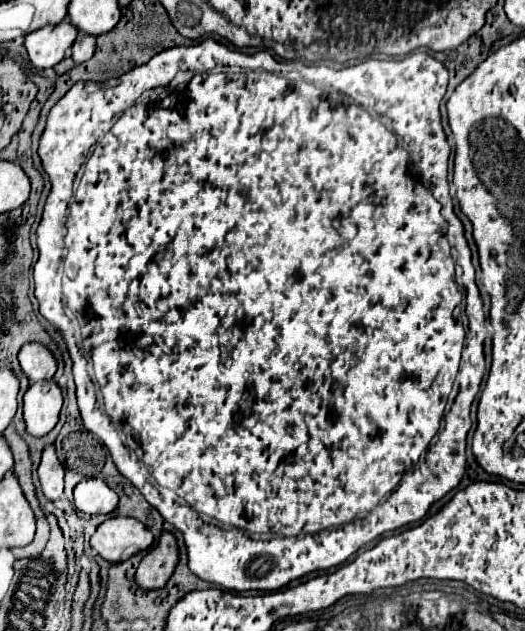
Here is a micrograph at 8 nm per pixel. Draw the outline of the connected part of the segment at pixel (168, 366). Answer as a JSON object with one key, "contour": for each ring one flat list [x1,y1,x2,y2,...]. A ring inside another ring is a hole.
{"contour":[[207,38,207,40,203,40,203,42,199,42,199,44,193,44,193,46,175,46,175,48,167,48,167,50,163,50,163,52,159,52,159,54,155,54,155,56,153,56,153,58,151,58,151,60,149,60,149,62,147,62,147,64,141,64,141,66,135,66,135,68,133,68,133,70,129,70,129,72,127,72,127,74,123,74,123,76,119,76,119,78,115,78,115,80,107,80,107,82,77,82,77,84,75,84,75,86,71,86,71,90,69,90,69,92,67,92,67,94,65,94,65,96,63,96,63,98,61,98,61,100,57,100,57,102,55,102,55,106,53,106,53,108,51,108,51,110,49,110,49,114,47,114,47,124,45,124,45,130,43,130,43,134,41,134,41,138,39,138,39,150,37,150,37,152,39,152,39,158,41,158,41,162,43,162,43,168,45,168,45,172,47,172,47,174,49,174,49,182,51,182,51,192,49,192,49,196,47,196,47,202,45,202,45,208,43,208,43,218,41,218,41,222,39,222,39,228,37,228,37,246,39,246,39,260,37,260,37,264,35,264,35,272,33,272,33,276,35,276,35,298,37,298,37,300,39,300,39,312,41,312,41,314,43,314,43,316,45,316,45,318,47,318,47,320,49,320,49,322,51,322,51,324,53,324,53,326,55,326,55,328,57,328,57,330,59,330,59,332,61,332,61,336,63,336,63,340,65,340,65,344,67,344,67,350,69,350,69,356,71,356,71,360,73,360,73,378,75,378,75,386,77,386,77,404,79,404,79,412,81,412,81,418,83,418,83,424,85,424,85,428,87,428,87,430,89,430,89,432,91,432,91,434,95,434,95,436,97,436,97,438,99,438,99,440,101,440,101,442,103,442,103,444,105,444,105,446,107,446,107,450,109,450,109,454,111,454,111,458,113,458,113,464,115,464,115,466,117,466,117,470,119,470,119,472,121,472,121,474,123,474,123,476,125,476,125,478,129,478,129,480,131,480,131,482,133,482,133,486,137,486,137,488,139,488,139,492,141,492,141,494,143,494,143,496,145,496,145,500,147,500,147,502,149,502,149,504,151,504,151,506,155,506,155,508,157,508,157,510,159,510,159,514,161,514,161,516,163,516,163,518,165,518,165,520,167,520,167,522,171,522,171,524,173,524,173,526,175,526,175,528,177,528,177,530,179,530,179,532,181,532,181,534,183,534,183,540,185,540,185,548,187,548,187,558,189,558,189,570,191,570,191,572,193,572,193,574,195,574,195,576,197,576,197,578,201,578,201,580,205,580,205,582,211,582,211,584,217,584,217,586,223,586,223,588,225,588,225,590,233,590,233,592,245,592,245,590,279,590,279,588,283,588,283,586,287,586,287,584,289,584,289,582,291,582,291,580,297,580,297,578,303,578,303,576,305,576,305,574,309,574,309,572,315,572,315,570,327,570,327,568,333,568,333,566,339,566,339,564,343,564,343,562,345,562,345,560,347,560,347,558,349,558,349,556,353,556,353,554,355,554,355,552,357,552,357,550,359,550,359,548,361,548,361,546,365,546,365,544,369,544,369,542,371,542,371,540,375,540,375,538,379,538,379,536,381,536,381,534,385,534,385,532,391,532,391,530,397,530,397,528,401,528,401,526,405,526,405,524,411,524,411,522,417,522,417,520,421,520,421,518,423,518,423,516,425,516,425,514,427,514,427,510,429,510,429,506,431,506,431,504,433,504,433,502,437,502,437,500,439,500,439,498,443,498,443,496,445,496,445,494,447,494,447,492,449,492,449,490,451,490,451,488,455,488,455,486,457,486,457,484,459,484,459,482,461,482,461,478,463,478,463,476,465,476,465,470,467,470,467,456,465,456,465,438,467,438,467,432,469,432,469,428,471,428,471,418,469,418,469,412,471,412,471,402,473,402,473,398,475,398,475,396,477,396,477,392,479,392,479,384,481,384,481,378,483,378,483,374,485,374,485,356,483,356,483,340,485,340,485,312,483,312,483,302,481,302,481,298,479,298,479,290,477,290,477,284,475,284,475,268,473,268,473,264,471,264,471,250,469,250,469,244,467,244,467,238,465,238,465,232,463,232,463,224,461,224,461,220,459,220,459,218,457,218,457,216,455,216,455,212,453,212,453,200,451,200,451,194,449,194,449,184,447,184,447,160,449,160,449,154,451,154,451,148,449,148,449,144,447,144,447,136,445,136,445,132,443,132,443,126,441,126,441,116,439,116,439,102,441,102,441,98,443,98,443,94,445,94,445,90,447,90,447,80,449,80,449,72,447,72,447,68,445,68,445,66,443,66,443,64,441,64,441,60,439,60,439,56,437,56,437,54,441,54,441,52,435,52,435,50,431,50,431,48,425,48,425,46,419,46,419,44,415,44,415,46,413,46,413,48,415,48,415,50,413,50,413,52,409,52,409,54,405,54,405,56,393,56,393,54,389,54,389,50,387,50,387,52,385,52,385,54,383,54,383,52,379,52,379,54,375,54,375,50,373,50,373,52,371,52,371,54,369,54,369,56,365,56,365,58,363,58,363,56,361,56,361,58,355,58,355,60,345,60,345,62,337,62,337,60,327,60,327,58,325,58,325,60,317,60,317,62,301,62,301,60,295,60,295,61,293,61,293,62,292,62,292,61,278,61,278,60,276,60,276,59,275,59,275,58,274,58,274,57,273,57,273,56,272,56,272,55,271,55,271,54,270,54,270,53,269,53,269,52,267,52,267,51,265,51,265,50,264,50,264,51,259,51,259,52,258,52,258,53,256,53,256,54,253,54,253,56,247,56,247,54,245,54,245,53,243,53,243,52,233,52,233,50,231,50,231,49,229,49,229,48,227,48,227,46,223,46,223,44,219,44,219,42,215,42,215,40,213,40,213,38],[221,66,237,66,237,68,239,68,239,70,263,70,263,72,209,72,209,70,215,70,215,68,221,68],[179,70,189,70,189,72,193,72,193,76,191,76,191,80,187,80,187,82,181,82,181,84,175,84,175,74,177,74,177,72,179,72],[291,70,295,70,295,72,297,72,297,70,299,70,299,72,301,72,301,74,303,74,303,76,301,76,301,74,299,74,299,78,297,78,297,80,295,80,295,72,291,72],[409,158,413,158,413,162,417,162,417,168,419,168,419,170,421,170,421,172,423,172,423,176,427,176,427,180,429,180,429,182,427,182,427,180,425,180,425,178,423,178,423,176,421,176,421,174,417,174,417,172,415,172,415,170,413,170,413,166,411,166,411,160,409,160],[83,162,85,162,85,172,83,172,83,176,81,176,81,182,79,182,79,186,77,186,77,190,76,190,76,191,75,191,75,193,74,193,74,199,75,199,75,200,72,200,72,202,71,202,71,208,69,208,69,200,71,200,71,196,73,196,73,182,75,182,75,176,77,176,77,170,79,170,79,168,81,168,81,166,83,166],[65,220,67,220,67,236,65,236,65,248,67,248,67,254,63,254,63,234,65,234],[455,376,457,376,457,382,459,382,459,394,457,394,457,398,455,398,455,402,453,402,453,406,451,406,451,410,449,410,449,412,447,412,447,416,445,416,445,422,443,422,443,426,441,426,441,430,439,430,439,422,441,422,441,418,443,418,443,412,445,412,445,404,447,404,447,396,449,396,449,392,451,392,451,388,453,388,453,382,455,382],[437,430,439,430,439,433,438,433,438,436,437,436,437,438,438,438,438,439,437,439,437,441,436,441,436,442,435,442,435,443,434,443,434,444,431,444,431,446,429,446,429,442,431,442,431,438,433,438,433,436,435,436,435,434,437,434],[427,446,429,446,429,452,427,452,427,458,425,458,425,464,421,464,421,466,419,466,419,468,417,468,417,470,409,470,409,468,411,468,411,466,413,466,413,464,417,464,417,460,419,460,419,456,421,456,421,452,423,452,423,450,425,450,425,448,427,448],[163,478,167,478,167,480,169,480,169,478,191,478,191,494,187,494,187,498,183,498,183,500,181,500,181,498,179,498,179,490,177,490,177,486,171,486,171,488,169,488,169,486,163,486,163,484,161,484,161,482,159,482,159,480,163,480]]}

